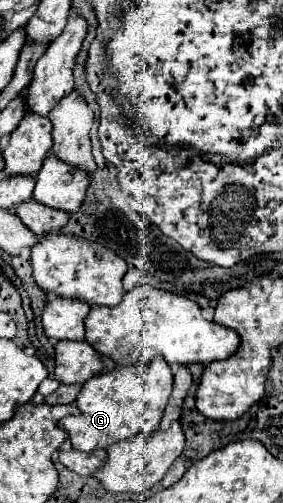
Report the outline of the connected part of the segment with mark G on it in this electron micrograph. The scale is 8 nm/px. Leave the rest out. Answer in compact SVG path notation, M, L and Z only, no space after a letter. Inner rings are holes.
M153 357L151 361L137 363L131 367L121 367L121 369L113 369L107 373L101 373L93 379L89 379L83 389L77 395L77 407L79 407L79 415L69 415L61 421L61 427L69 433L69 441L73 445L73 449L77 451L93 451L93 449L105 449L107 445L127 439L135 433L153 433L159 427L159 421L163 417L163 409L167 405L167 399L171 395L171 387L173 387L173 373L171 367L167 365L167 361L163 357Z

